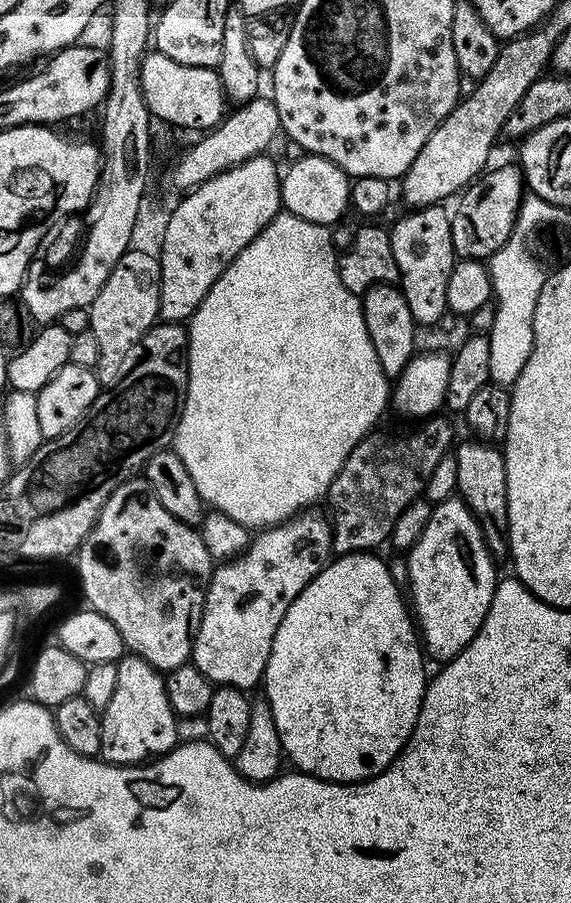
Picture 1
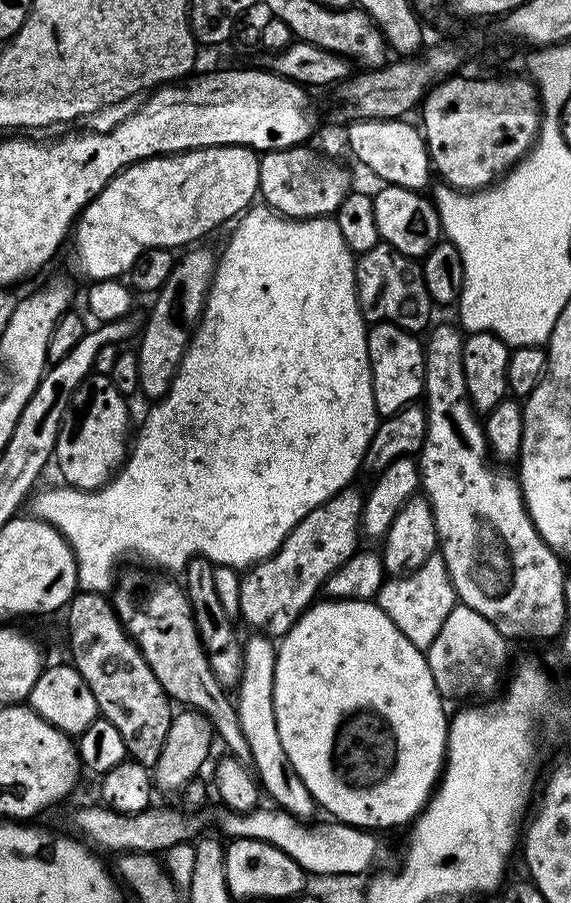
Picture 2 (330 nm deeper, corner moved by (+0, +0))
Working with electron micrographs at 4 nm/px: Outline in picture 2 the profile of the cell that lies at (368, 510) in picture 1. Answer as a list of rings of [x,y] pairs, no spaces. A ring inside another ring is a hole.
[[[356,486],[343,488],[337,496],[332,496],[324,505],[315,508],[305,518],[303,527],[316,528],[320,540],[312,540],[308,544],[308,560],[296,564],[292,568],[292,576],[300,580],[297,584],[284,584],[280,577],[280,568],[276,562],[268,562],[259,569],[257,576],[241,579],[240,591],[240,616],[248,624],[253,624],[253,629],[259,630],[263,635],[273,638],[283,637],[289,627],[295,624],[300,613],[309,607],[317,599],[322,588],[324,577],[329,576],[337,564],[343,564],[347,557],[358,551],[356,544],[356,532],[361,531],[362,517],[364,515],[364,496],[356,489]],[[321,564],[321,568],[316,568]],[[265,567],[265,568],[264,568]],[[264,568],[264,569],[263,569]],[[263,584],[272,584],[276,589],[264,589]],[[284,584],[284,585],[283,585]],[[281,587],[281,588],[280,588]],[[317,592],[317,596],[316,596]],[[316,596],[316,597],[315,597]]]

